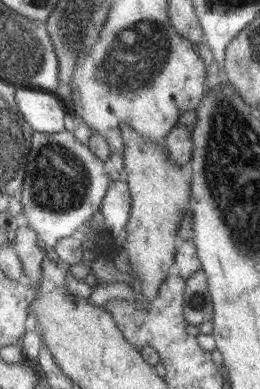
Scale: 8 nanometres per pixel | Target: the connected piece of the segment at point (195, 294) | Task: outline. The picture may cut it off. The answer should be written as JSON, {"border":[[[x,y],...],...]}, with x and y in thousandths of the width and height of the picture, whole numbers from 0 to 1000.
{"border":[[[769,692],[712,717],[704,812],[731,838],[815,825],[819,781],[792,702]]]}

